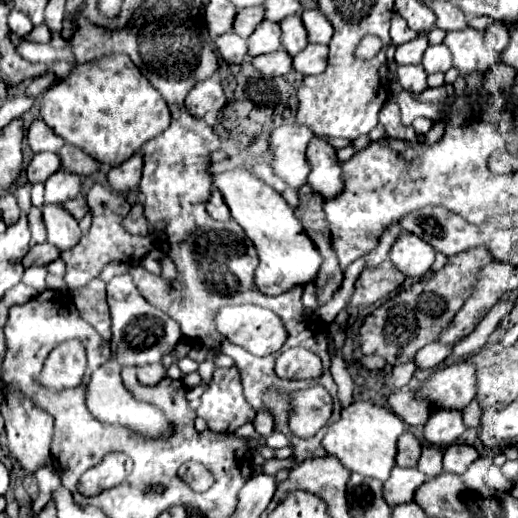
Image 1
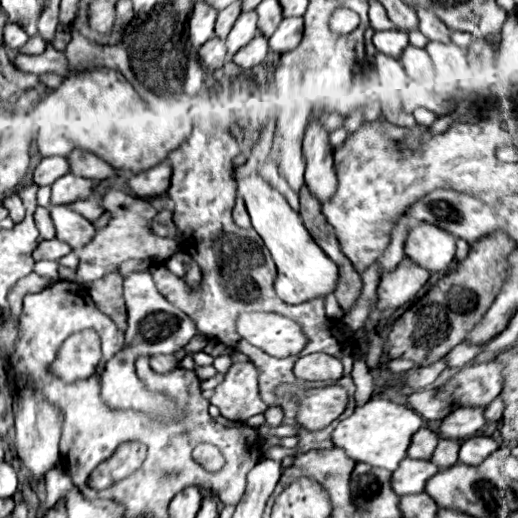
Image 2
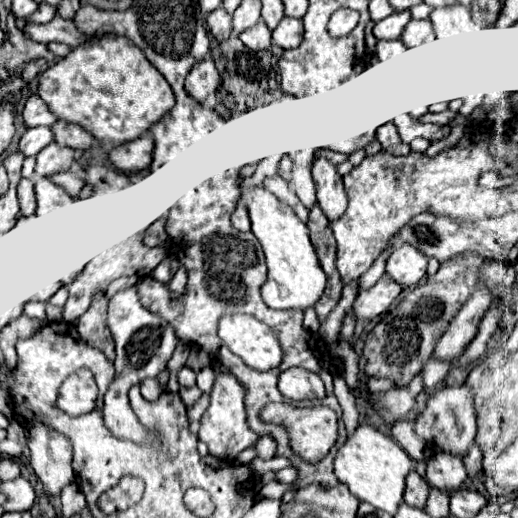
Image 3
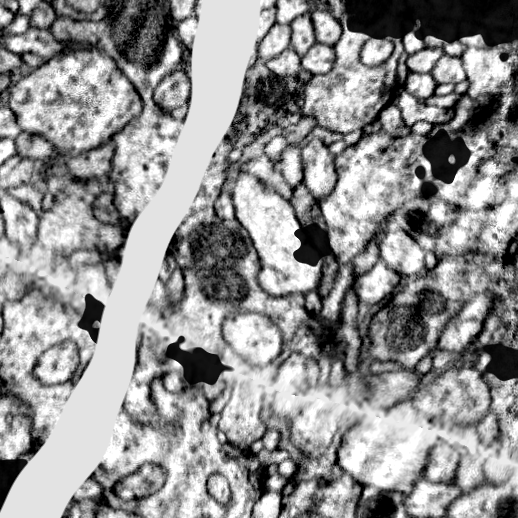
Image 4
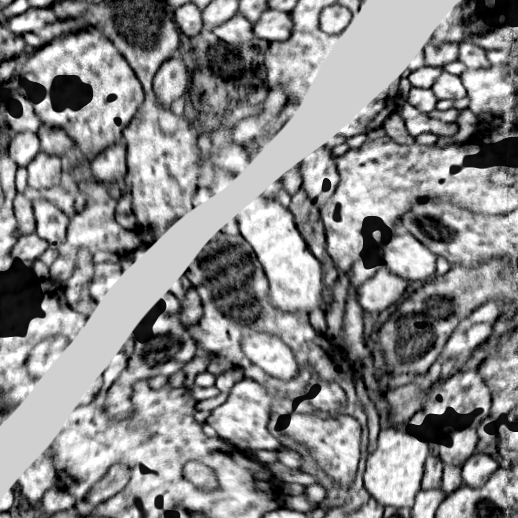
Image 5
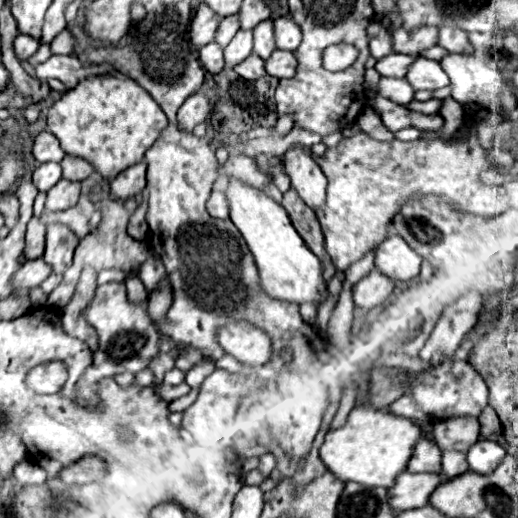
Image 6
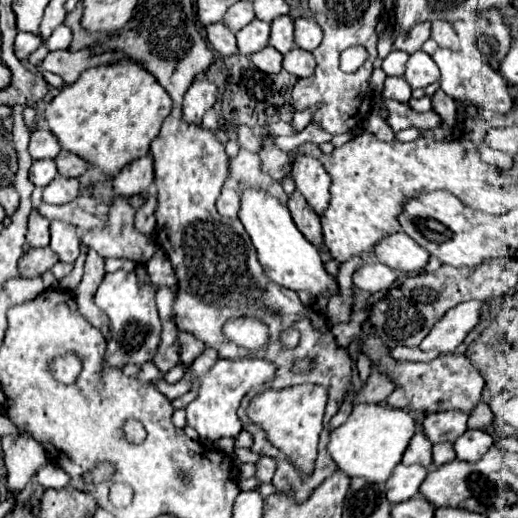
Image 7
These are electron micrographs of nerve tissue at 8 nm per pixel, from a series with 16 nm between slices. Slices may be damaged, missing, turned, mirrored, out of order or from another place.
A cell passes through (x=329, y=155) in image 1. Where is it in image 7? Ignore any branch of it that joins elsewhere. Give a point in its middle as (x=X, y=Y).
(x=312, y=181)

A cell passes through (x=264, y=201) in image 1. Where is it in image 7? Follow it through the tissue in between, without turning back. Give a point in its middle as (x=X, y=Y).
(x=288, y=258)

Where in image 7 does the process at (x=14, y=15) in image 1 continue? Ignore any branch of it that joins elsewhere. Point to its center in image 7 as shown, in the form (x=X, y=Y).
(x=27, y=44)

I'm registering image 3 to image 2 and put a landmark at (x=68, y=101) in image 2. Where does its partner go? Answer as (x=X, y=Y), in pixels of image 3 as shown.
(x=77, y=67)

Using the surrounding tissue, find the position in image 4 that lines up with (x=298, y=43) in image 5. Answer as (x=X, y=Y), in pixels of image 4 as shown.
(x=337, y=75)

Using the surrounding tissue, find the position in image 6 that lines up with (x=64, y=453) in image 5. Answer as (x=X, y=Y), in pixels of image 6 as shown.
(x=33, y=431)

